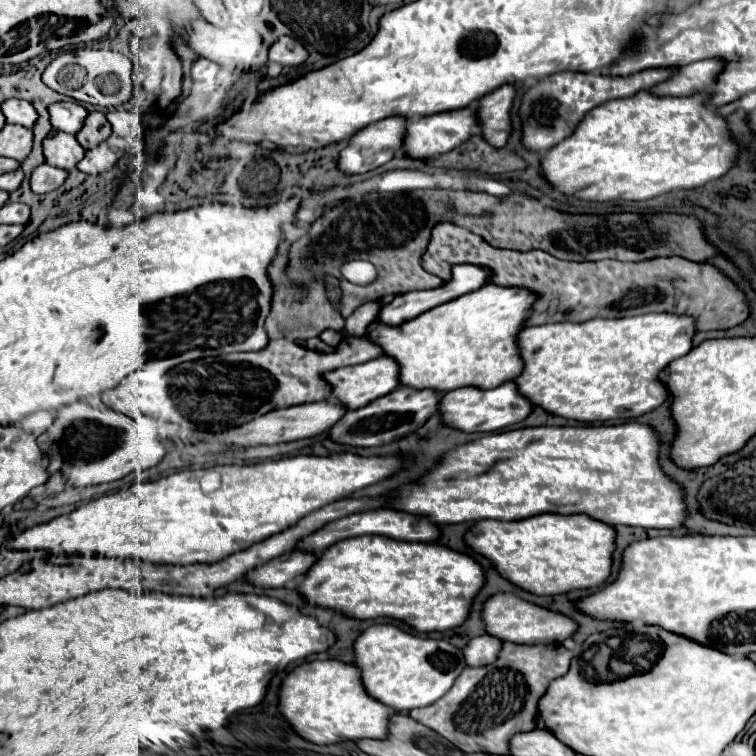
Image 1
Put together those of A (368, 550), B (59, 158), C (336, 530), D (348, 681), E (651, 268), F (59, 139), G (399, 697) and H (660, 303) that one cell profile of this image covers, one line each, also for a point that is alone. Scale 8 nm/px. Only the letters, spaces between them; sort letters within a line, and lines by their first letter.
A
B F
C
D
E H
G

